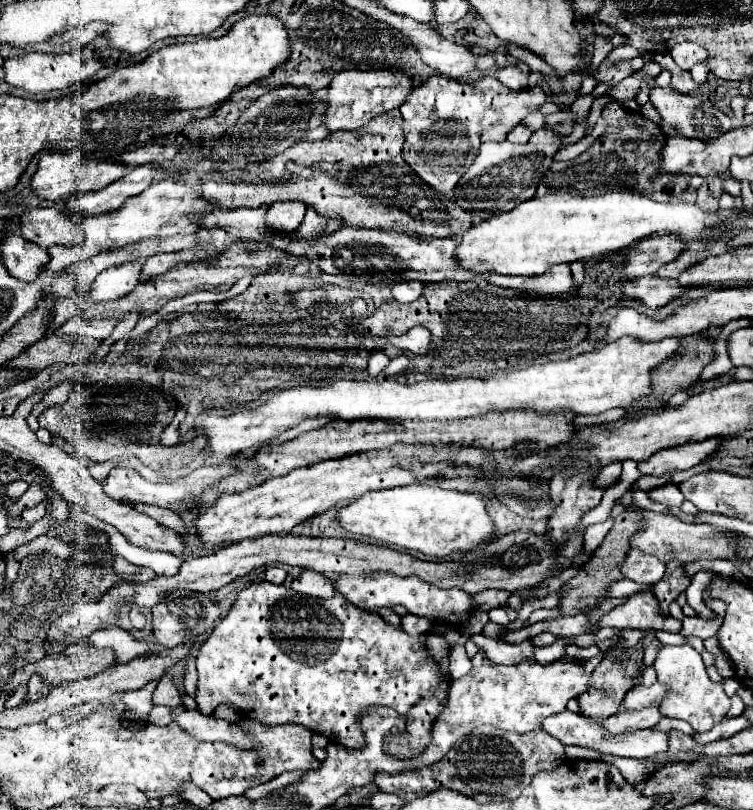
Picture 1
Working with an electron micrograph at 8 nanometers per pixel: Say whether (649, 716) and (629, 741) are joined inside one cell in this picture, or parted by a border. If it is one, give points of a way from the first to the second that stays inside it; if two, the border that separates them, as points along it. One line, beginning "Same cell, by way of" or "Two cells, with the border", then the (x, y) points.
Two cells, with the border (603, 723), (603, 725), (605, 725), (605, 727), (609, 729), (611, 733), (624, 733), (629, 731), (652, 729)

